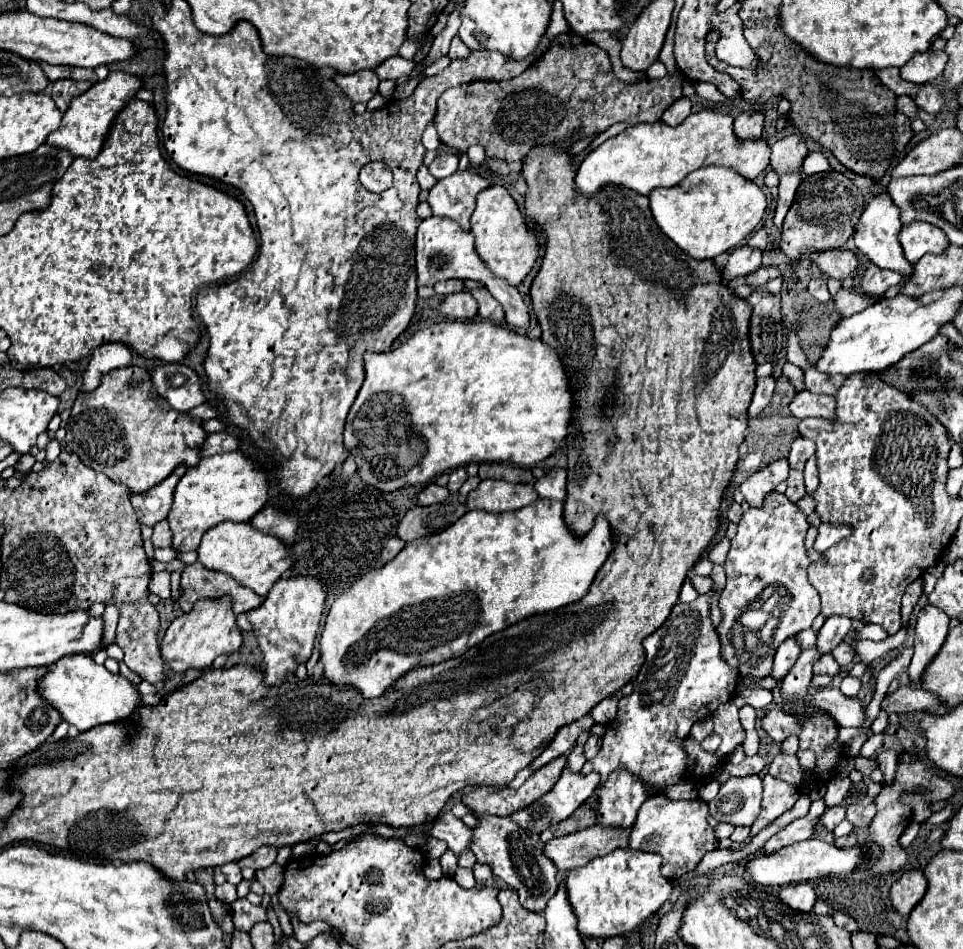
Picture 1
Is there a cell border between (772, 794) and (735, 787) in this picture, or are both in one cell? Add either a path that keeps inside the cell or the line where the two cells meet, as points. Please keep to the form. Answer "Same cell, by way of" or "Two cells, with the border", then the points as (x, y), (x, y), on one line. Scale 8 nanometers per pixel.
Two cells, with the border (750, 826), (757, 820), (757, 817), (759, 816), (761, 810), (763, 792), (762, 779)

